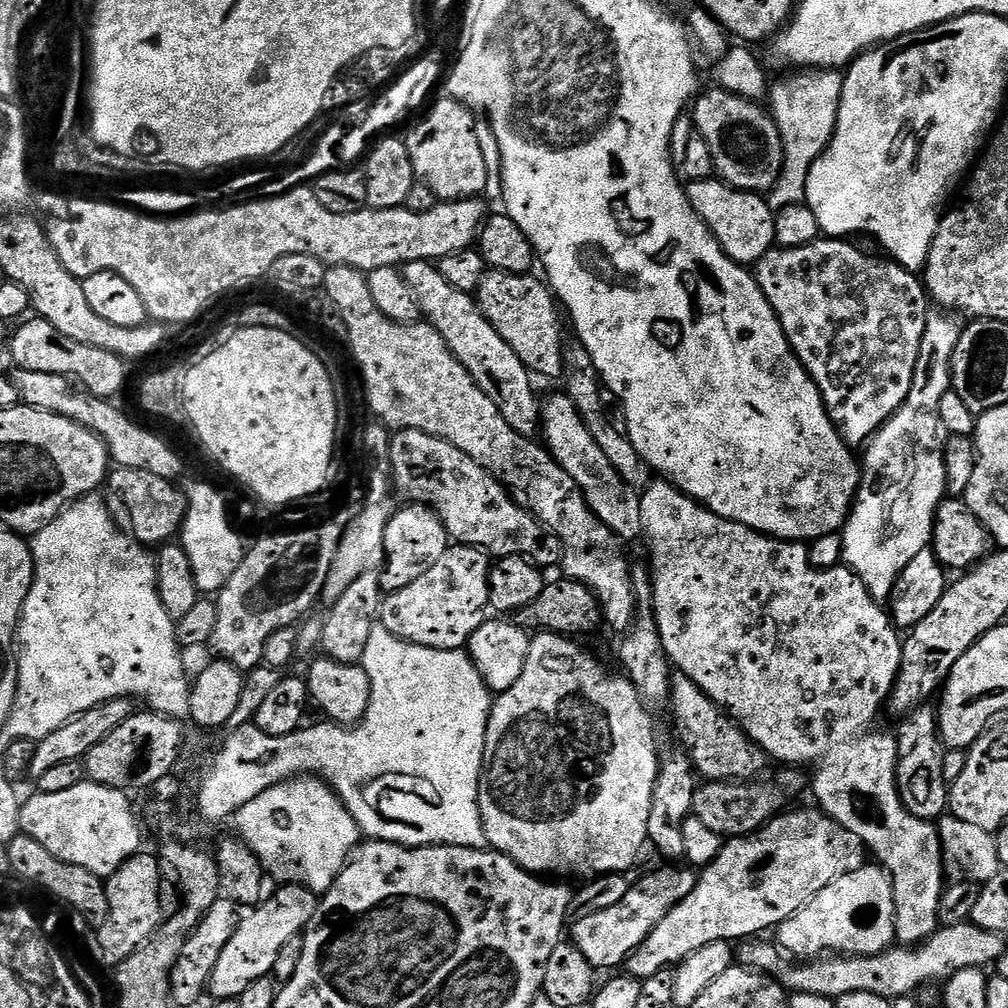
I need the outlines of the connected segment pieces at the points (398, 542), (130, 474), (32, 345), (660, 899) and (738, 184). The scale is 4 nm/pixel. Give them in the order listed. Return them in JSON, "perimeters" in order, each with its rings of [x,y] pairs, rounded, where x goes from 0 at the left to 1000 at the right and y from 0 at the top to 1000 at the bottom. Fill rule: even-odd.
{"perimeters":[[[[412,498],[401,503],[405,504],[398,503],[391,508],[382,526],[384,553],[376,572],[380,586],[385,589],[400,588],[406,577],[420,572],[421,567],[427,565],[427,562],[431,562],[435,554],[438,554],[440,547],[446,543],[446,533],[436,510]]],[[[116,463],[104,475],[101,495],[109,506],[115,520],[126,521],[128,529],[141,542],[147,540],[162,541],[178,529],[186,507],[186,493],[171,485],[172,479],[143,465]],[[125,516],[127,520],[125,519]]],[[[41,315],[25,316],[17,325],[20,326],[17,329],[15,326],[10,333],[10,346],[12,345],[14,359],[12,361],[17,366],[25,365],[28,368],[64,373],[92,392],[102,395],[114,395],[113,393],[122,387],[125,361],[113,350],[67,335],[59,330],[50,319]]],[[[663,855],[658,859],[660,861],[651,861],[648,865],[641,866],[632,877],[630,874],[624,880],[621,891],[617,891],[617,895],[613,895],[613,899],[604,899],[602,903],[593,903],[593,907],[585,907],[585,911],[566,914],[566,936],[571,937],[577,942],[577,946],[581,946],[581,952],[587,956],[588,960],[598,962],[598,960],[611,960],[614,956],[615,959],[622,957],[623,951],[631,945],[633,938],[637,938],[637,935],[641,935],[641,931],[645,931],[645,927],[651,922],[653,915],[657,915],[657,911],[661,911],[661,907],[665,907],[665,903],[669,903],[669,899],[673,899],[673,895],[677,895],[677,891],[681,891],[681,887],[685,887],[688,883],[692,869],[686,860],[674,861],[676,858],[671,855]]],[[[707,85],[703,91],[697,91],[689,96],[685,114],[689,130],[700,141],[700,145],[704,145],[704,157],[708,157],[710,166],[709,174],[726,187],[735,187],[738,190],[765,190],[778,164],[776,137],[765,114],[759,108],[757,111],[751,100],[741,99],[716,86]]]]}

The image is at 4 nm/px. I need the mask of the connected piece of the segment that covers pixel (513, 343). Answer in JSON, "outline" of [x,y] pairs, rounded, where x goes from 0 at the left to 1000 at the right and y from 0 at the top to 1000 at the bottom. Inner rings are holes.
{"outline":[[[487,267],[481,271],[473,286],[472,299],[481,315],[498,332],[525,369],[533,374],[557,376],[562,367],[562,349],[558,347],[556,308],[547,287],[529,274]]]}

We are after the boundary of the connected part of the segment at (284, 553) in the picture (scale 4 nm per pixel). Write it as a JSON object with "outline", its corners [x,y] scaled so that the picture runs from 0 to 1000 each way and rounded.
{"outline":[[[266,530],[263,536],[243,547],[236,565],[232,565],[212,595],[215,620],[205,642],[210,643],[210,651],[215,656],[228,658],[242,669],[259,662],[268,629],[291,622],[315,599],[318,591],[313,583],[320,585],[329,560],[325,544],[317,544],[313,552],[298,552],[294,544],[298,544],[298,536],[275,536],[272,530]]]}

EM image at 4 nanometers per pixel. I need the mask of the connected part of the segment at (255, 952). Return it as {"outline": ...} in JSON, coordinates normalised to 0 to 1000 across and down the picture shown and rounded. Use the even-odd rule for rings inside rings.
{"outline":[[[292,875],[287,878],[259,894],[249,904],[251,906],[239,914],[231,931],[224,937],[224,942],[220,942],[220,950],[216,950],[208,977],[209,987],[214,987],[215,993],[235,991],[244,978],[263,971],[269,965],[272,954],[276,954],[276,946],[284,935],[303,924],[310,915],[315,900],[314,888],[301,878]]]}

